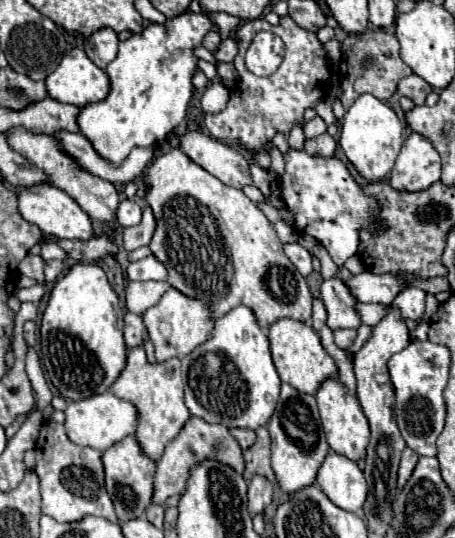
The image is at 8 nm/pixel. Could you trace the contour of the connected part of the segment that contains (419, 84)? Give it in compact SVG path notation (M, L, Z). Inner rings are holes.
M416 74L406 76L406 78L400 80L400 84L398 84L398 94L412 98L416 106L422 106L422 104L424 104L428 92L432 92L432 86L430 86L424 78L420 78L420 76L416 76Z

